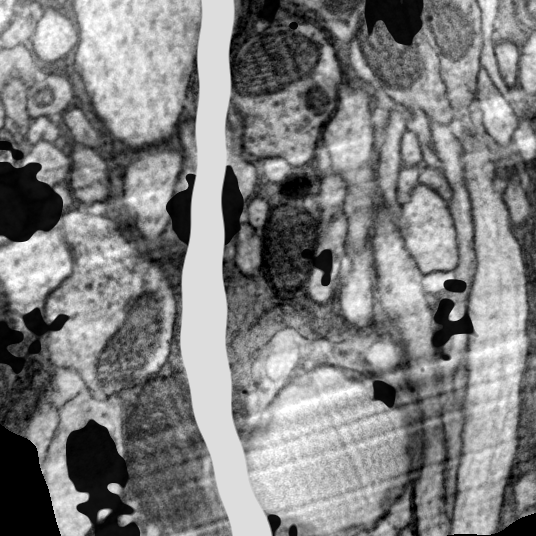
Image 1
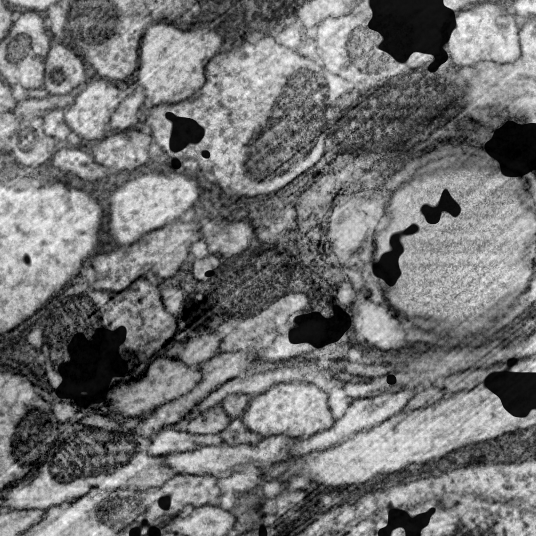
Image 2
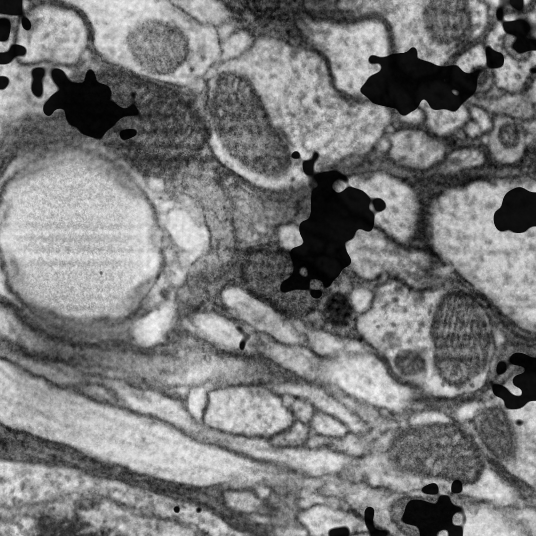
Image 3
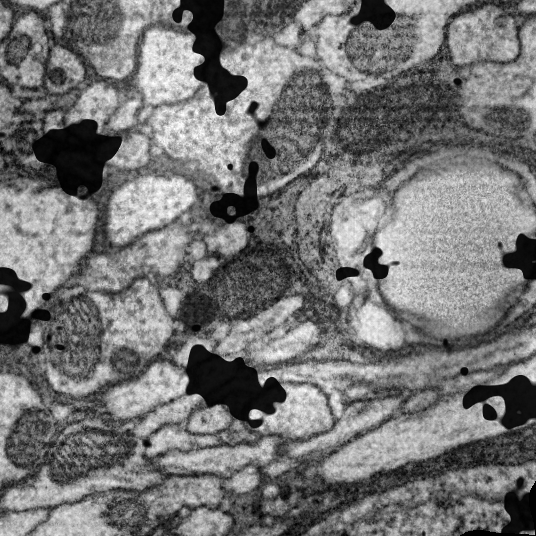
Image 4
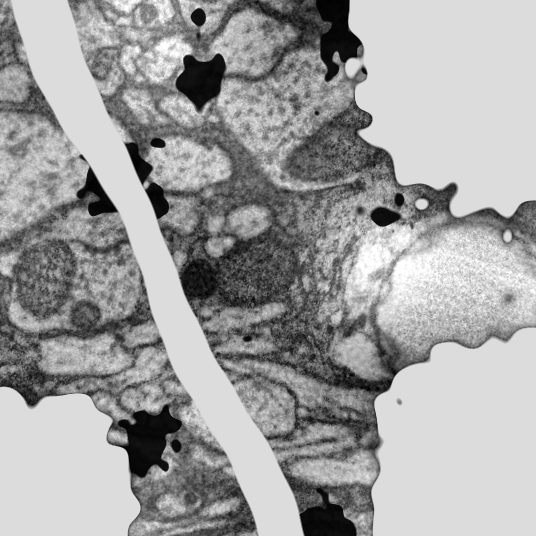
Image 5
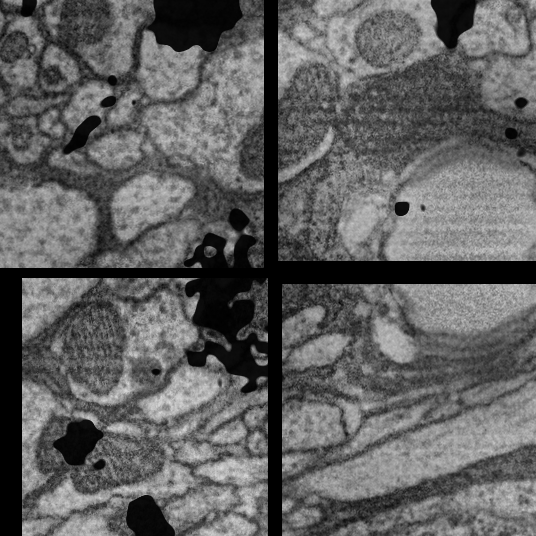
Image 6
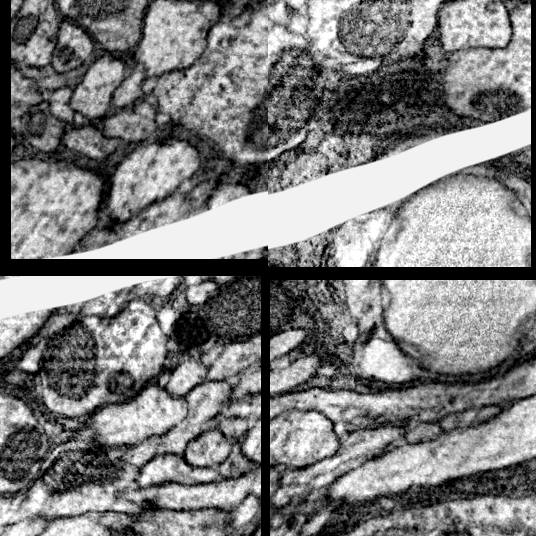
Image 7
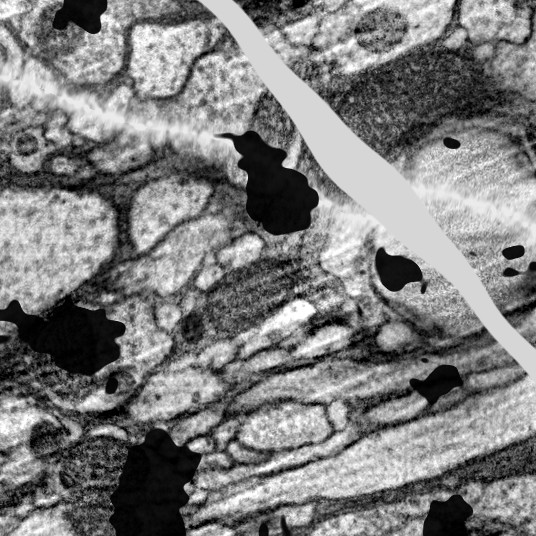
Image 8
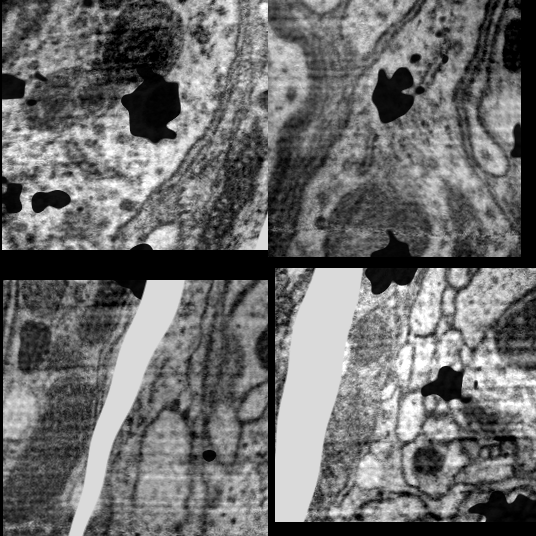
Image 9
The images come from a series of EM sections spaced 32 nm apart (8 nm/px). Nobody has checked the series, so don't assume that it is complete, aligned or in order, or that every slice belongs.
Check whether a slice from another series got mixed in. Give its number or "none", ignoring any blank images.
9

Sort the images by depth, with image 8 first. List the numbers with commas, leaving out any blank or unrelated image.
8, 1, 3, 6, 2, 4, 7, 5

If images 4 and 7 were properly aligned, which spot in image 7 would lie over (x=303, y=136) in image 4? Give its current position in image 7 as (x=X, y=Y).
(x=292, y=112)

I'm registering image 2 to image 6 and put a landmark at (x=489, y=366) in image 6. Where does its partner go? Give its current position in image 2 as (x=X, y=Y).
(x=475, y=350)

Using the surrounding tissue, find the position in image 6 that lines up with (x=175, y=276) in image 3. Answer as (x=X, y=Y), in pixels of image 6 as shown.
(x=374, y=292)

